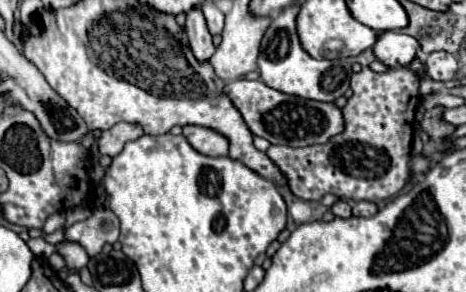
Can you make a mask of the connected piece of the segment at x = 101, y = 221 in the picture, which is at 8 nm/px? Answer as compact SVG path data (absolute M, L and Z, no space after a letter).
M97 209L85 221L71 225L65 239L81 243L89 255L101 253L105 243L115 243L119 237L119 219L111 209Z

